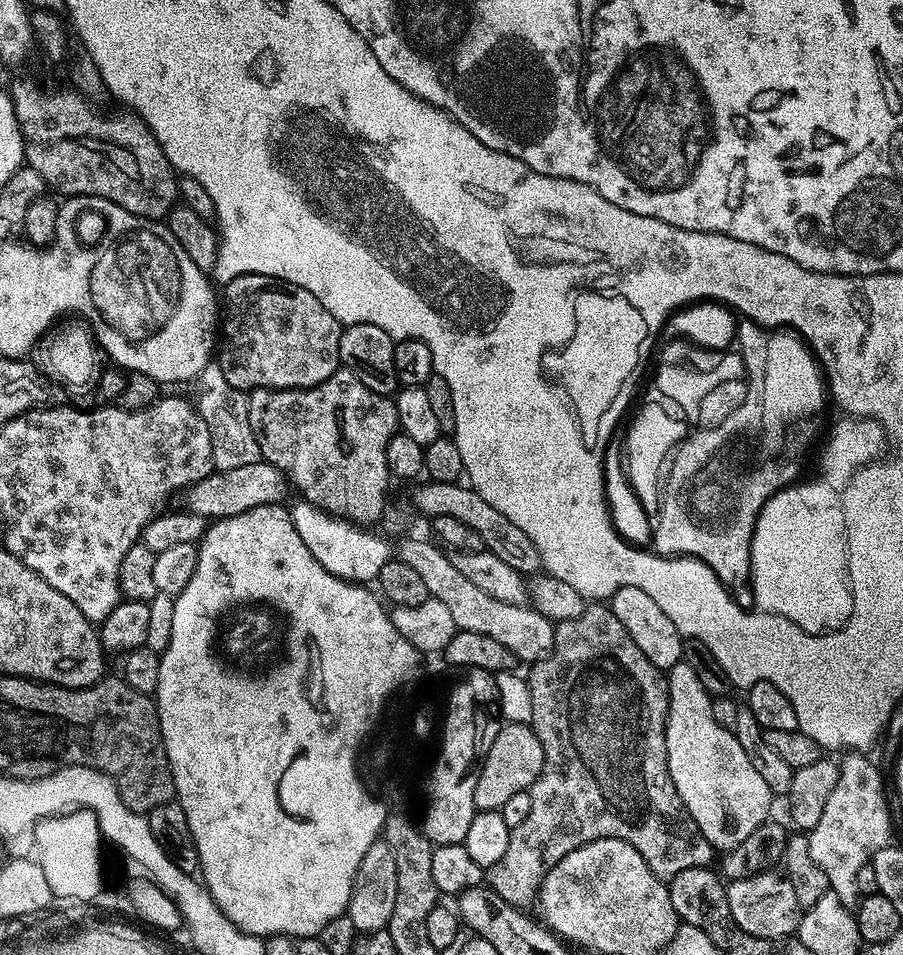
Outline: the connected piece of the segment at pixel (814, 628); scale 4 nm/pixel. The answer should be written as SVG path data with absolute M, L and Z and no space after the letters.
M788 492L784 496L776 496L758 514L760 525L756 531L755 554L752 556L752 564L756 564L756 600L760 600L760 612L770 612L780 614L785 611L784 607L789 604L792 607L791 615L794 622L808 636L808 640L829 640L832 635L839 632L848 632L848 620L853 614L853 588L848 588L848 584L853 584L851 580L844 580L844 536L840 532L832 532L832 524L840 520L840 512L800 512L800 532L780 532L780 524L788 524L788 520L780 520L780 508L788 508L790 498Z

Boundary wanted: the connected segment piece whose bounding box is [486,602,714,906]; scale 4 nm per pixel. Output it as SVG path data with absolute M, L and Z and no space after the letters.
M589 603L584 612L578 614L578 618L559 621L555 625L555 630L551 652L543 660L535 661L531 665L532 673L527 673L526 676L530 690L530 706L532 707L531 725L538 734L538 742L542 742L544 751L542 774L532 783L530 789L532 805L530 814L526 814L526 822L522 822L522 826L512 829L510 842L506 842L506 854L502 854L502 858L498 858L498 862L494 862L494 866L487 869L487 887L498 893L507 904L528 906L524 904L530 903L531 900L533 903L537 899L540 883L546 878L549 870L558 866L558 862L562 862L562 858L566 858L566 854L578 850L584 844L590 843L591 840L605 840L606 838L624 840L630 846L634 846L634 850L638 850L638 854L642 854L642 858L650 866L652 873L661 878L677 876L682 870L709 867L713 863L711 861L712 855L714 855L712 844L704 837L702 830L698 830L694 818L686 810L686 806L674 786L674 778L670 778L668 759L666 758L668 682L665 673L656 668L654 662L650 662L646 658L646 654L642 654L642 650L638 650L634 638L630 638L630 634L626 634L626 626L622 626L622 622L618 622L618 618L614 618L611 607L605 606L603 603Z

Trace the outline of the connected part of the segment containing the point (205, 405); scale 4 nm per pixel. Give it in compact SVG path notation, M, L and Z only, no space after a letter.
M209 362L194 381L196 396L194 403L196 412L206 422L206 430L210 430L210 446L212 447L212 463L221 472L238 470L238 466L250 466L261 459L258 442L254 438L254 430L250 430L248 417L247 391L230 386L226 382L226 374L222 374L219 363Z

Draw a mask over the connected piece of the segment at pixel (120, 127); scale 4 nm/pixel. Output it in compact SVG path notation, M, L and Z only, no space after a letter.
M16 80L10 87L10 95L12 98L12 105L14 106L14 114L16 121L20 127L20 133L24 139L24 159L27 167L38 170L38 174L44 180L45 185L49 189L52 188L56 192L61 192L61 197L67 198L69 196L97 196L103 200L114 202L118 206L122 206L122 210L130 210L130 214L140 216L144 220L153 222L160 222L167 217L171 208L177 207L178 204L178 176L171 164L168 163L166 154L162 150L162 146L158 146L158 142L154 138L154 134L148 129L148 124L136 115L131 110L120 110L117 116L103 116L100 112L95 112L91 108L89 101L81 96L79 92L73 90L71 87L63 86L64 88L56 88L51 92L48 88L39 88L32 80Z

